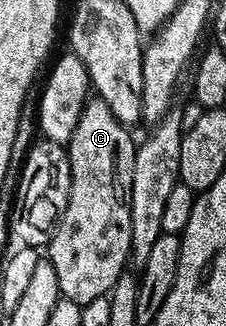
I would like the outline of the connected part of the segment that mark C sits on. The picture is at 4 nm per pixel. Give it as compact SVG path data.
M94 96L87 101L85 108L80 112L80 120L68 143L72 176L68 208L64 208L64 216L54 230L48 247L48 257L52 268L56 268L56 280L60 280L62 297L72 300L77 306L87 306L92 300L107 297L132 258L130 193L132 192L136 138L133 138L129 132L131 131L128 126L112 114L108 104L102 98Z

